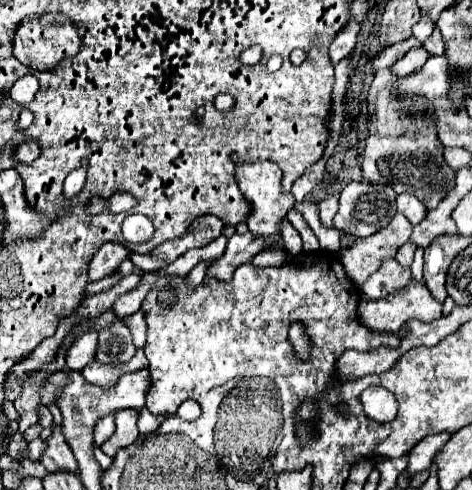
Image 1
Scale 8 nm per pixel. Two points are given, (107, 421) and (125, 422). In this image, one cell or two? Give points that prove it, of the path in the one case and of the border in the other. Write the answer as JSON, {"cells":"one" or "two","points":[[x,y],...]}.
{"cells":"two","points":[[100,447],[104,442],[106,442],[106,440],[109,440],[112,437],[112,434],[114,434],[114,432],[116,431],[115,413]]}

